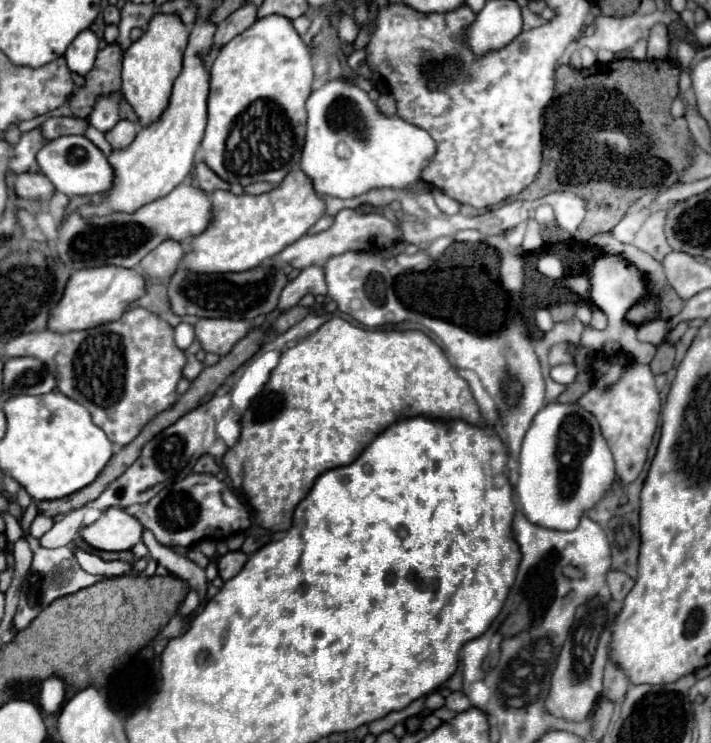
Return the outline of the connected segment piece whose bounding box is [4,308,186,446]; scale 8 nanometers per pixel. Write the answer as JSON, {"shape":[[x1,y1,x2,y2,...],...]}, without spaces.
{"shape":[[146,308,126,310,116,322,108,322,82,332,56,334,50,330,42,330,16,336,14,340,4,344,4,356,34,356,38,360,46,360,56,376,58,390,82,404,90,412,94,424,100,426,106,436,120,446,130,444,156,414,164,412,176,402,176,386,186,366,186,352,174,344,174,328]]}

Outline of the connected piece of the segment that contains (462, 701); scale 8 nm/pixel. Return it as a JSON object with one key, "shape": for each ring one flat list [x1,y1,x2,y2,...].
{"shape":[[452,692,448,698,446,698,446,708,454,710,454,712,466,712,470,708,470,700,464,696,464,692]]}

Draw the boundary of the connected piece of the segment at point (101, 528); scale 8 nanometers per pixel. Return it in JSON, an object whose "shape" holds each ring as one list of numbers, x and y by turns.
{"shape":[[108,508,102,516,82,528,80,538,96,550,130,550,142,540,142,524,122,508]]}

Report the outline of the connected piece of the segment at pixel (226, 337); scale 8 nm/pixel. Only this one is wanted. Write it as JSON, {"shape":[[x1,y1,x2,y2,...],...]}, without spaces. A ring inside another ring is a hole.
{"shape":[[200,318,194,326,196,338,200,340,206,352,226,356,236,342,240,342,250,332,248,320,230,320,230,318]]}

